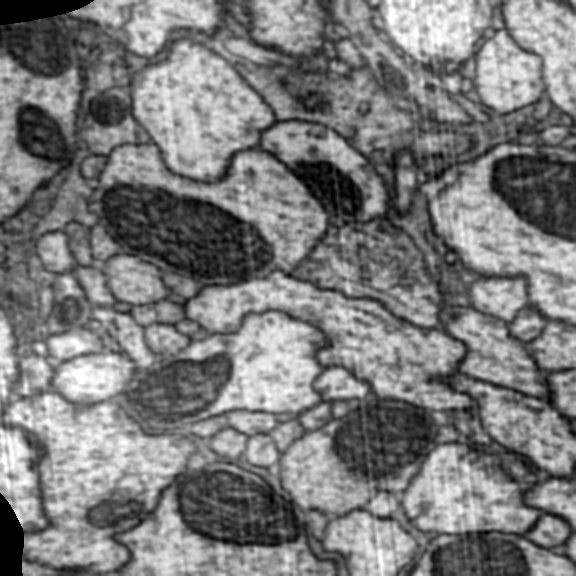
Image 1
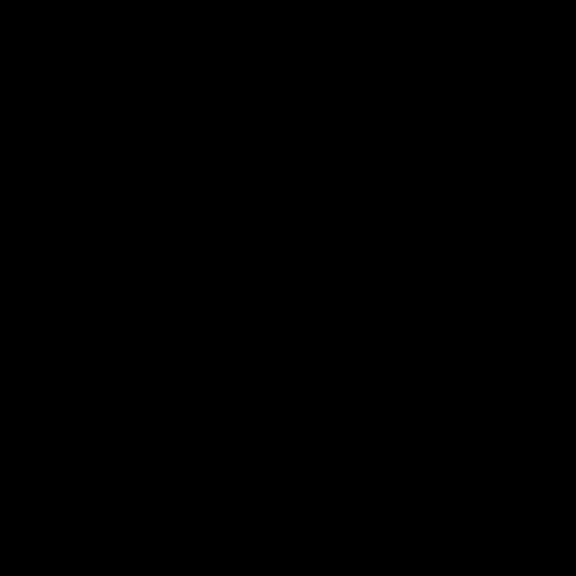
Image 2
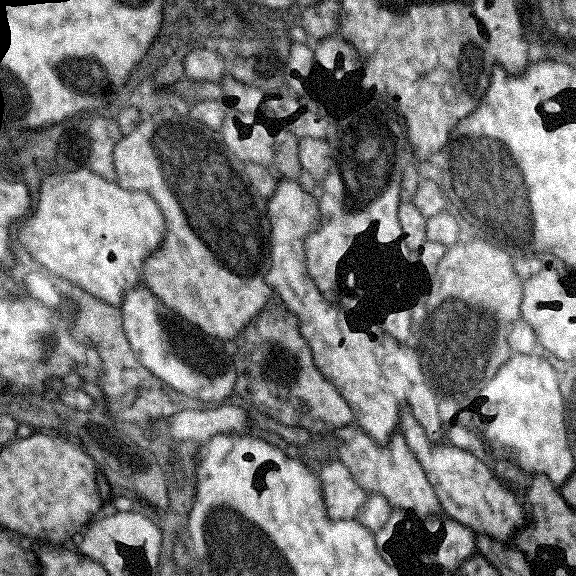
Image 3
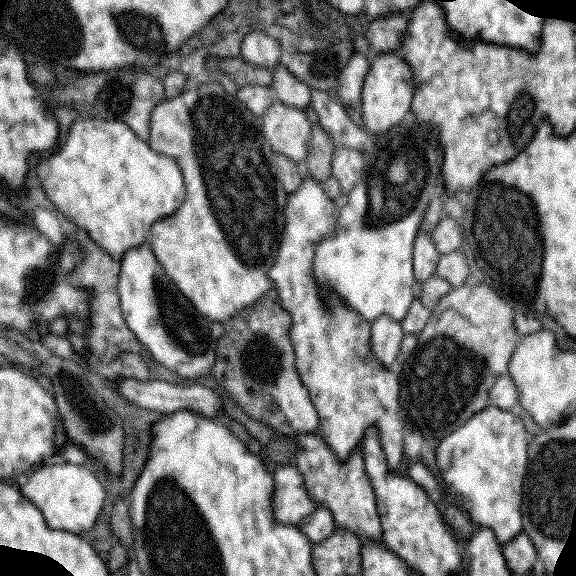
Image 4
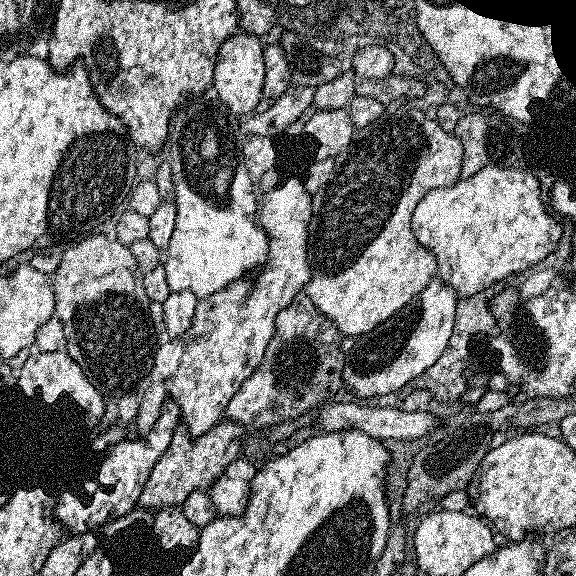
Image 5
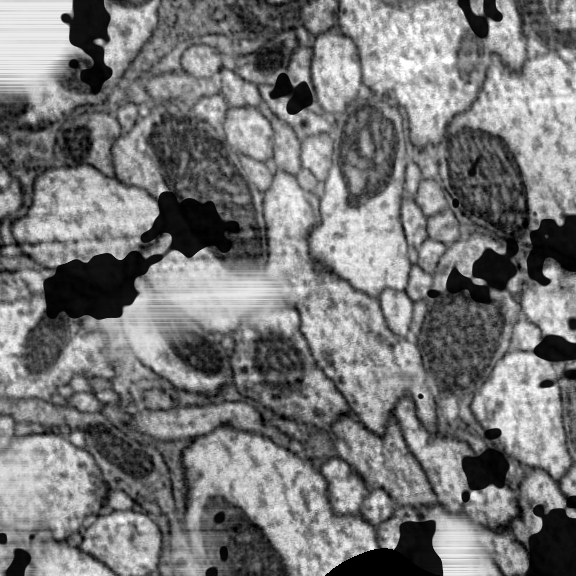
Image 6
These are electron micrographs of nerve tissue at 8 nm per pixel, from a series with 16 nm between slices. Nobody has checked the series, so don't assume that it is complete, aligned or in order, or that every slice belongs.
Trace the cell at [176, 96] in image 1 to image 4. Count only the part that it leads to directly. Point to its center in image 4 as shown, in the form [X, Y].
[106, 179]

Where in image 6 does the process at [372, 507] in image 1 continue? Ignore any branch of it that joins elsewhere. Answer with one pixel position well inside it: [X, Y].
[526, 336]

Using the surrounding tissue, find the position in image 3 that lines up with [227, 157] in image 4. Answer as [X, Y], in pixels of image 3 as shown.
[197, 176]

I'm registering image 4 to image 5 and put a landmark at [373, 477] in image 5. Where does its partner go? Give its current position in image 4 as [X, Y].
[158, 450]

